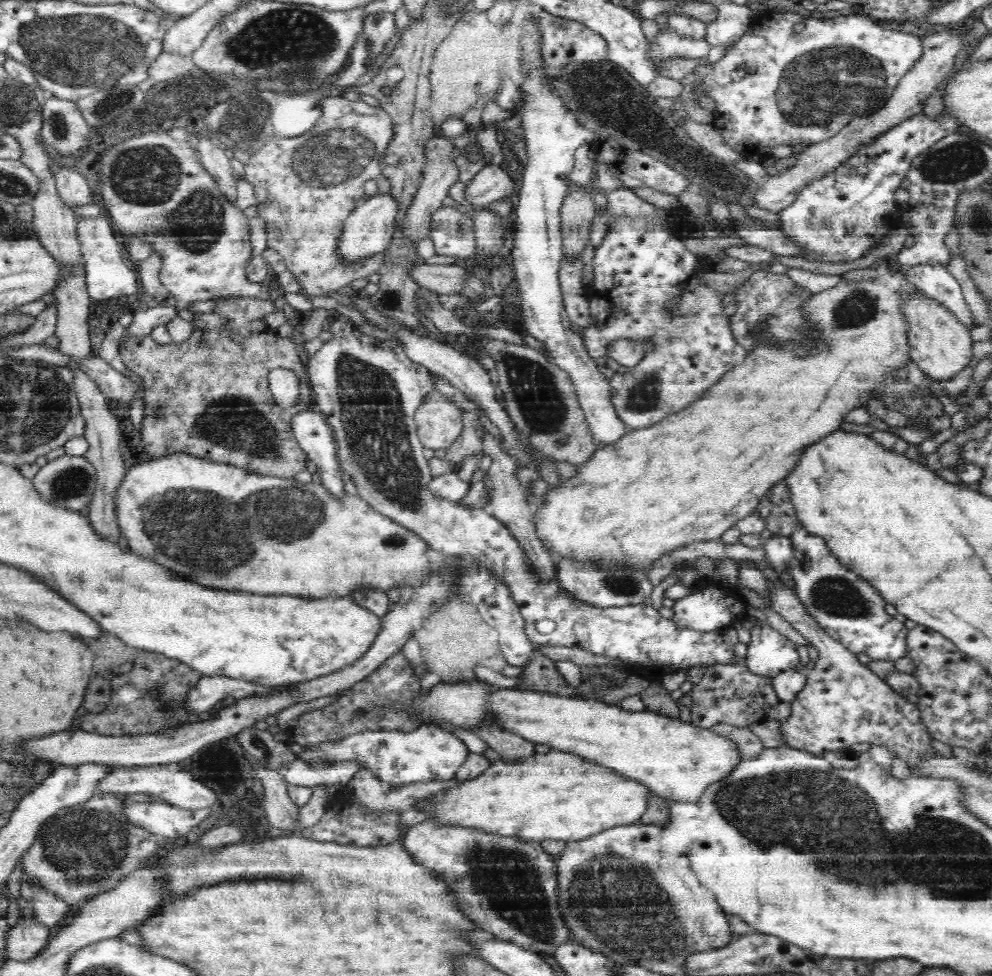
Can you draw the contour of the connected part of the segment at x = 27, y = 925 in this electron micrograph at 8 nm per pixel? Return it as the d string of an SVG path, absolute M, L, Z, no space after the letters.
M21 919L7 931L7 958L28 960L35 957L45 947L51 928L37 919Z

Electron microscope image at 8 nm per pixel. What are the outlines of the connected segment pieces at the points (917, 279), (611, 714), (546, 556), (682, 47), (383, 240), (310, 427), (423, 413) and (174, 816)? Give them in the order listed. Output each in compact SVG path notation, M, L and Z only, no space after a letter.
M922 264L901 268L908 268L907 279L916 285L922 294L952 312L968 329L975 328L972 311L965 302L962 286L945 266Z
M481 681L455 686L445 686L440 682L427 693L420 692L414 698L414 709L419 715L420 724L445 721L470 731L473 731L474 725L480 725L489 713L494 713L498 716L498 724L507 732L518 734L538 745L546 745L552 751L575 753L594 764L612 768L621 776L647 785L654 795L675 803L699 803L710 784L720 782L743 762L738 746L732 740L711 732L709 728L693 725L687 717L674 719L646 710L626 711L602 701L516 690L514 687L499 688Z
M488 431L483 432L482 452L491 456L492 463L485 472L485 477L482 481L487 490L487 496L489 496L488 502L493 510L493 516L512 531L516 540L523 547L524 552L527 553L527 560L530 561L534 571L540 577L546 578L546 580L554 580L557 578L556 561L554 561L554 557L550 555L548 549L543 546L537 536L536 527L534 527L534 521L532 521L532 508L528 506L524 490L522 490L520 481L516 477L517 461L512 455L503 451L499 439L494 438Z
M670 25L660 30L654 42L650 42L650 58L654 60L654 70L661 68L661 61L674 58L696 59L706 58L712 45L705 37L687 37L672 30Z
M389 193L369 197L348 215L342 234L339 238L338 257L347 264L361 264L366 258L387 251L395 231L395 218L399 212L399 204Z
M315 408L304 410L292 417L291 427L308 460L316 464L321 484L336 497L343 497L346 493L341 479L337 443L325 415Z
M434 388L416 410L415 423L424 448L447 449L462 432L462 410Z
M133 802L124 808L124 817L134 826L175 840L183 838L192 828L202 824L211 810L212 807L190 811L166 803Z

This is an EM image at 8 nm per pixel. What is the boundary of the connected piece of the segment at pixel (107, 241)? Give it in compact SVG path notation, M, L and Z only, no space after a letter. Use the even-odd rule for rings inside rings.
M77 217L76 233L78 233L78 241L80 241L87 292L92 301L111 300L119 296L136 295L139 297L142 294L137 272L128 266L121 249L122 240L113 230L109 218Z

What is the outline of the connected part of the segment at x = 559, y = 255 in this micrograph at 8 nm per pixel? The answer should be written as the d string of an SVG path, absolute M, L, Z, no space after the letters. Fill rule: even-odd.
M530 7L525 25L521 28L523 79L519 84L522 92L522 121L528 160L524 164L522 187L518 194L516 227L512 230L515 245L510 259L513 266L514 282L518 284L522 300L522 319L525 335L534 343L543 344L550 352L549 358L564 371L570 373L572 385L589 424L593 437L604 445L612 444L629 429L617 415L612 405L611 383L598 371L597 363L588 354L583 338L571 330L572 323L564 307L560 289L559 271L565 258L561 235L560 209L571 184L568 175L575 170L574 151L582 144L598 141L597 133L589 131L576 120L572 110L566 107L562 98L552 89L544 71L544 60L540 48L538 23L532 21L535 7Z

